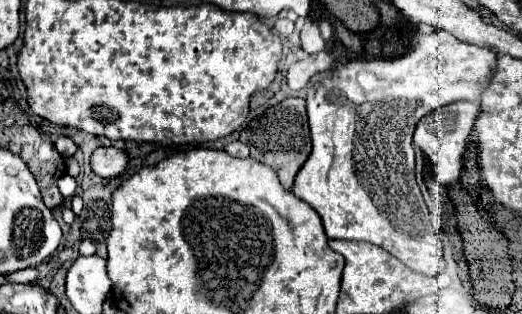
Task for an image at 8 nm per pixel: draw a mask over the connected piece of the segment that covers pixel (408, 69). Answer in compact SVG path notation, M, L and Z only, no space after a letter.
M435 30L431 34L421 36L421 42L417 42L417 48L413 48L409 54L395 58L395 60L351 60L345 64L339 64L329 76L325 76L321 82L313 84L307 90L307 114L309 114L309 126L311 126L311 140L313 140L313 152L309 156L309 160L303 164L303 168L299 170L297 178L295 178L295 186L293 186L293 194L301 200L305 200L323 220L325 226L325 234L329 238L337 238L337 240L363 240L375 246L381 246L383 250L387 250L391 256L399 258L409 270L425 274L425 276L437 276L443 268L445 268L445 260L443 260L443 248L441 242L435 236L435 230L431 226L429 220L429 208L421 196L421 190L415 182L415 152L413 152L413 130L417 126L417 122L427 114L433 112L445 104L451 102L459 102L459 100L469 100L479 104L481 102L481 92L489 86L489 80L493 78L497 68L497 54L489 48L479 48L467 42L459 42L455 36L451 36L445 30Z

